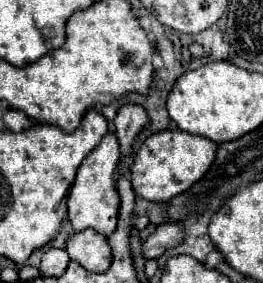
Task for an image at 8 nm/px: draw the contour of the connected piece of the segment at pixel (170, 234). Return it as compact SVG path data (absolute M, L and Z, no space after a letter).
M162 223L144 243L146 259L158 259L166 249L172 249L184 241L182 223Z

